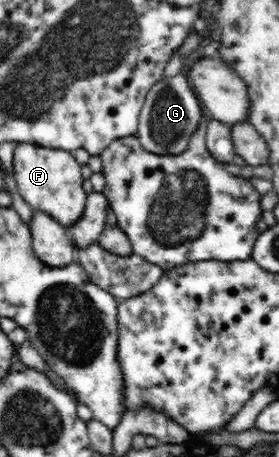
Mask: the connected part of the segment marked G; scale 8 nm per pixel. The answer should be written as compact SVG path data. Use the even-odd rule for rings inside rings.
M179 73L173 77L163 77L147 93L135 136L151 153L180 154L187 149L191 136L205 112L199 98L193 94L194 90L189 87L188 83L187 76Z

